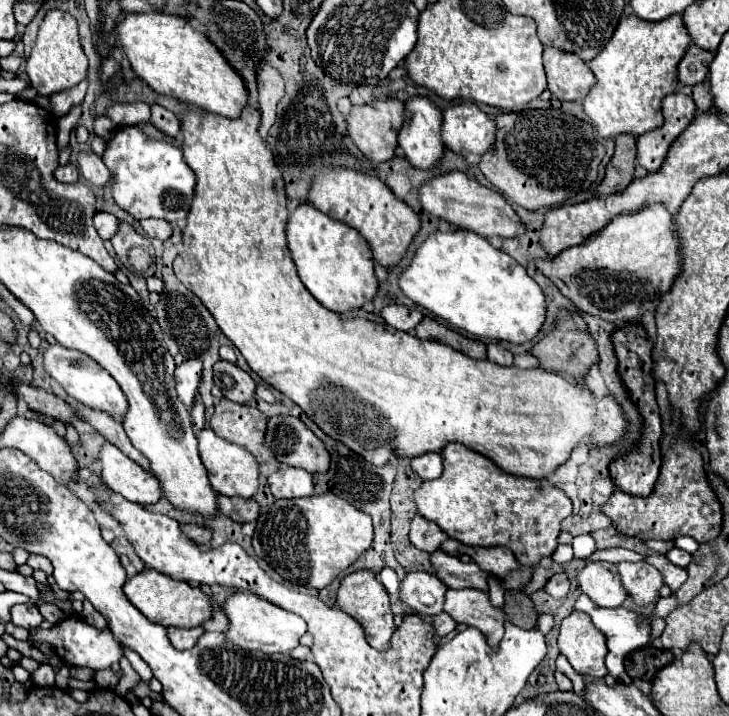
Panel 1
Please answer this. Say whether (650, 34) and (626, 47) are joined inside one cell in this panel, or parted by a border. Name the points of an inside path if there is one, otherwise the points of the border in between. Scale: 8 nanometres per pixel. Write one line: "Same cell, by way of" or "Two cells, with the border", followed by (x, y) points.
Same cell, by way of (637, 37)

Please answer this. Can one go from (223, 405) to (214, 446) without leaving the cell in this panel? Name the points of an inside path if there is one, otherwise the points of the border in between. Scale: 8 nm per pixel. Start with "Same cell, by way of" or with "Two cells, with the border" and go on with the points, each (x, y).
Two cells, with the border (209, 427), (219, 437), (231, 441), (231, 443), (236, 443), (250, 451), (261, 464)

